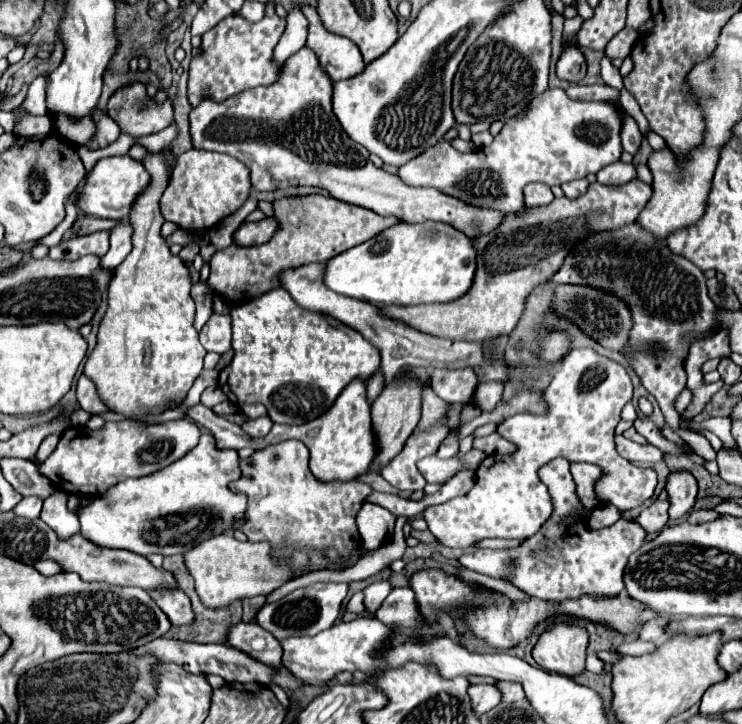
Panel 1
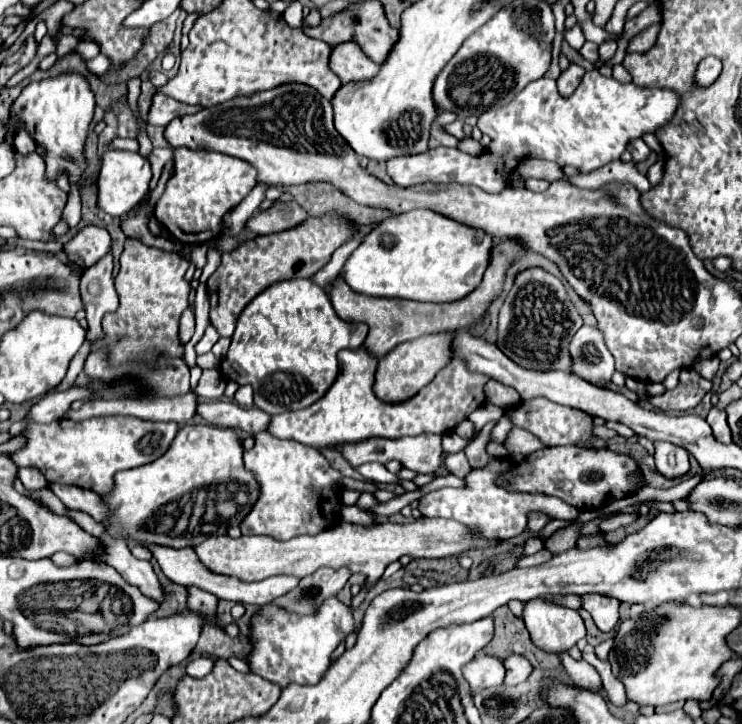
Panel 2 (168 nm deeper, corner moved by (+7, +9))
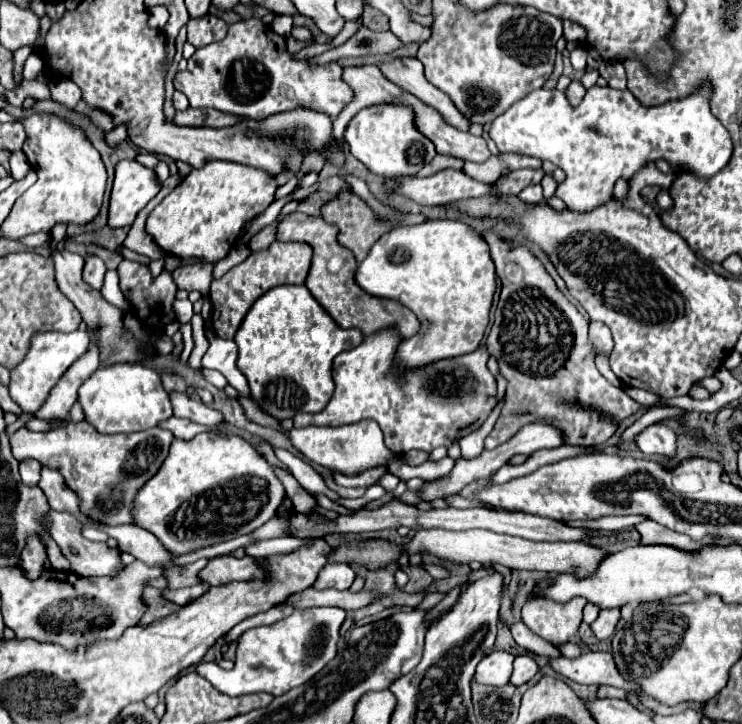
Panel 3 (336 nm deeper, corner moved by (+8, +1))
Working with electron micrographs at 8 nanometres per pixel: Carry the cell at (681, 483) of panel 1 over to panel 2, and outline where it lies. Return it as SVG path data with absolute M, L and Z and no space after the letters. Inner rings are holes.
M655 443L655 465L657 471L667 479L679 479L691 469L689 453L669 443Z

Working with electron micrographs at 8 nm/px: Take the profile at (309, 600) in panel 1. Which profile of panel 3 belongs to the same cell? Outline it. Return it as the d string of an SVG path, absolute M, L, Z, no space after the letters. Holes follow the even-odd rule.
M330 563L324 567L324 571L320 571L314 587L316 589L328 589L328 587L334 587L334 589L348 589L354 581L356 573L350 565L346 563Z

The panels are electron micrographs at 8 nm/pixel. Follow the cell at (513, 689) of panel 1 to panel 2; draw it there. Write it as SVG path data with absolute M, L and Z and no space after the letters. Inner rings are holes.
M513 655L513 657L505 659L503 665L505 665L505 671L507 671L503 685L519 685L519 683L523 683L523 681L531 675L531 671L533 671L531 663L529 663L527 659L519 657L519 655Z

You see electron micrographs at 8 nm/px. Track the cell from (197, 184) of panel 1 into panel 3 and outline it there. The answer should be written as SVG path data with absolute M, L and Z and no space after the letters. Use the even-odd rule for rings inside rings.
M210 161L202 169L192 169L192 173L162 199L148 215L146 233L152 235L154 243L168 255L178 259L194 257L200 263L218 263L228 255L242 229L274 201L276 189L276 177L264 169L230 161Z

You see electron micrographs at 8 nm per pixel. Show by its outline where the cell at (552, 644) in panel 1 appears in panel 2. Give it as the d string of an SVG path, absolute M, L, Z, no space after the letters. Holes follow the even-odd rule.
M531 599L523 609L523 619L533 645L545 653L567 653L585 637L585 623L579 613L555 603Z

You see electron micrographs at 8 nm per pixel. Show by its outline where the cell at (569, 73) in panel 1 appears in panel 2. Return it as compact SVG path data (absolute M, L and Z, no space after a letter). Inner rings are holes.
M571 63L571 65L559 75L559 79L557 79L559 91L561 91L563 95L571 95L571 93L577 89L577 85L581 83L583 75L585 75L585 69L583 69L581 65L577 65L577 63Z

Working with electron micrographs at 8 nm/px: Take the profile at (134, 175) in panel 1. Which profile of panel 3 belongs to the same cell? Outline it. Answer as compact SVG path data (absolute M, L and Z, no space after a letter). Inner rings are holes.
M120 161L116 165L116 177L110 197L110 227L132 225L138 211L156 197L160 191L160 181L152 169L140 165L138 161Z

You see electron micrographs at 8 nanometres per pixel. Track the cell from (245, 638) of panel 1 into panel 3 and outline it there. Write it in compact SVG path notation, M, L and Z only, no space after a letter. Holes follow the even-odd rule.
M192 585L192 587L184 587L184 589L166 589L166 591L162 591L162 597L182 607L182 605L190 603L192 599L200 597L200 593L204 593L204 591L206 591L204 585Z

